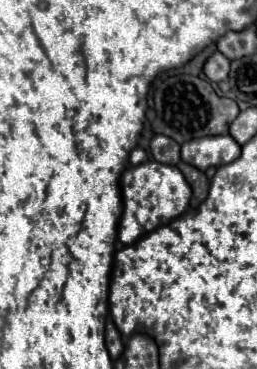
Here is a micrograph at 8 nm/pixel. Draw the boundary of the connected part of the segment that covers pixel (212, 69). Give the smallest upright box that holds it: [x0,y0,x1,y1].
[205,51,229,83]

